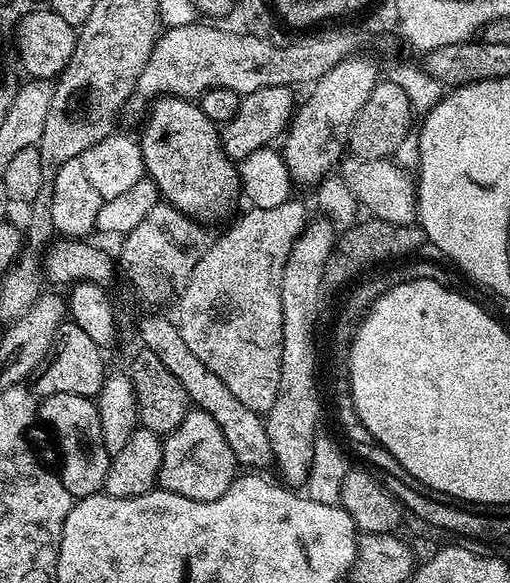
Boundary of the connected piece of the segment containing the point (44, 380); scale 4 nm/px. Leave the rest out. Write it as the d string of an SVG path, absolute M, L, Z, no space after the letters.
M70 319L64 320L53 335L53 343L49 343L49 351L45 351L45 359L37 363L29 378L29 388L36 398L49 395L81 395L92 399L99 396L103 381L109 372L103 366L104 350L81 327L77 327Z

